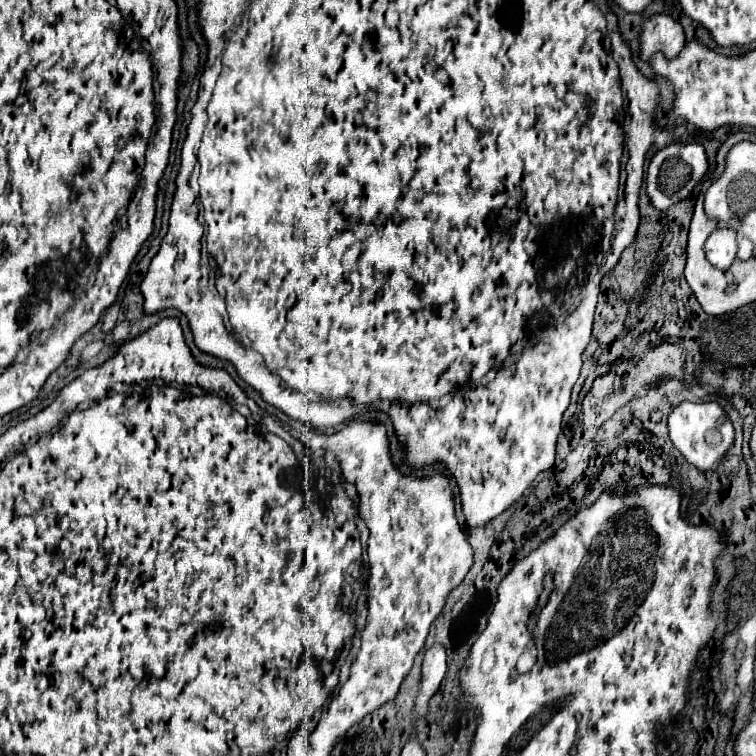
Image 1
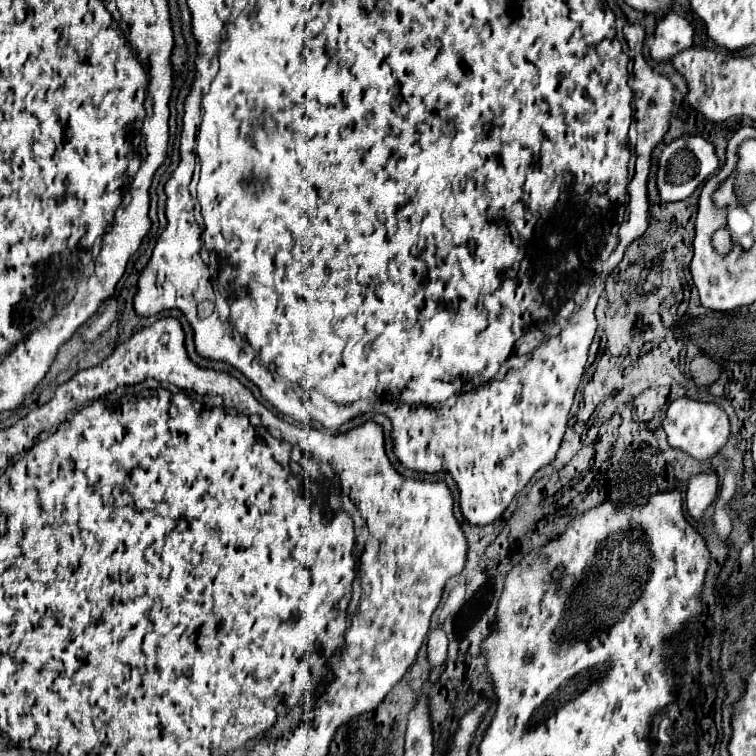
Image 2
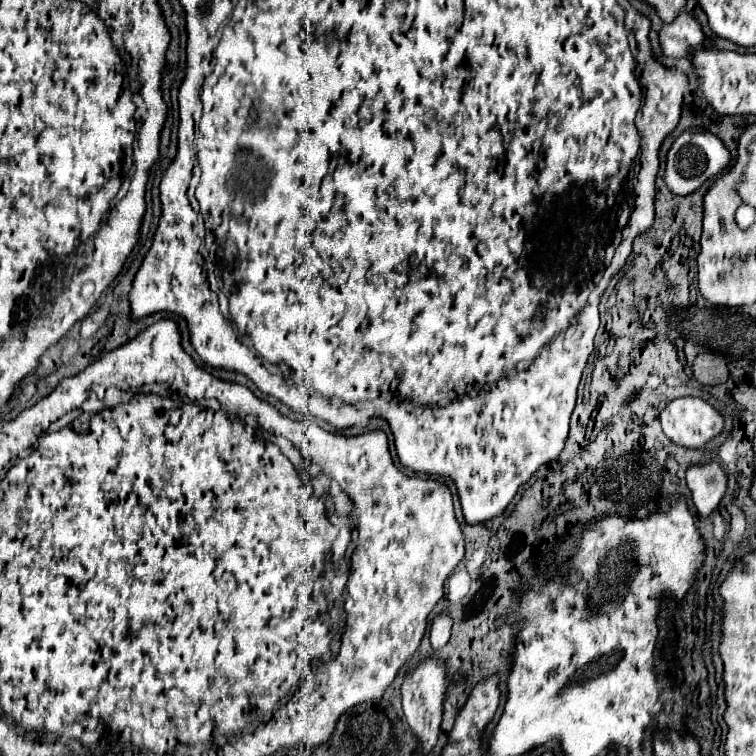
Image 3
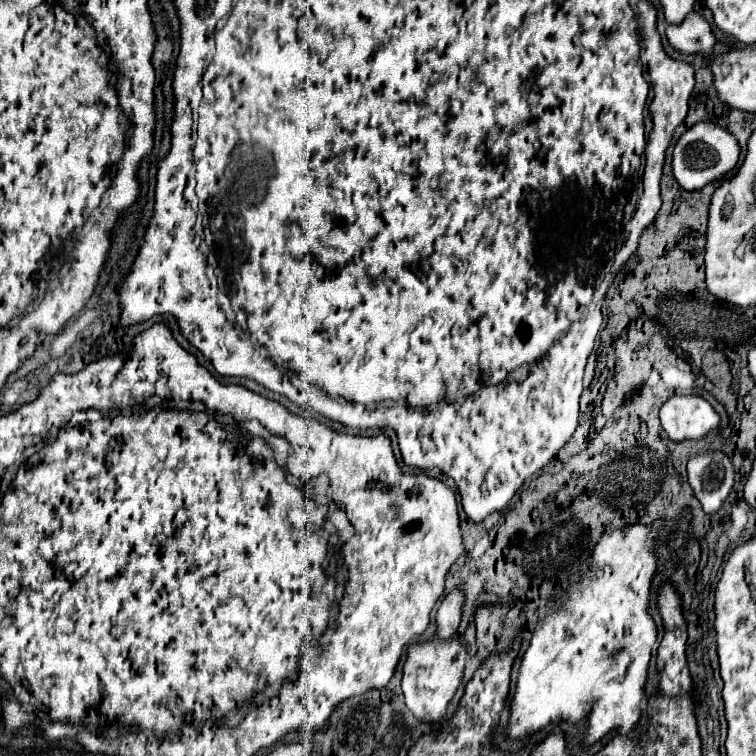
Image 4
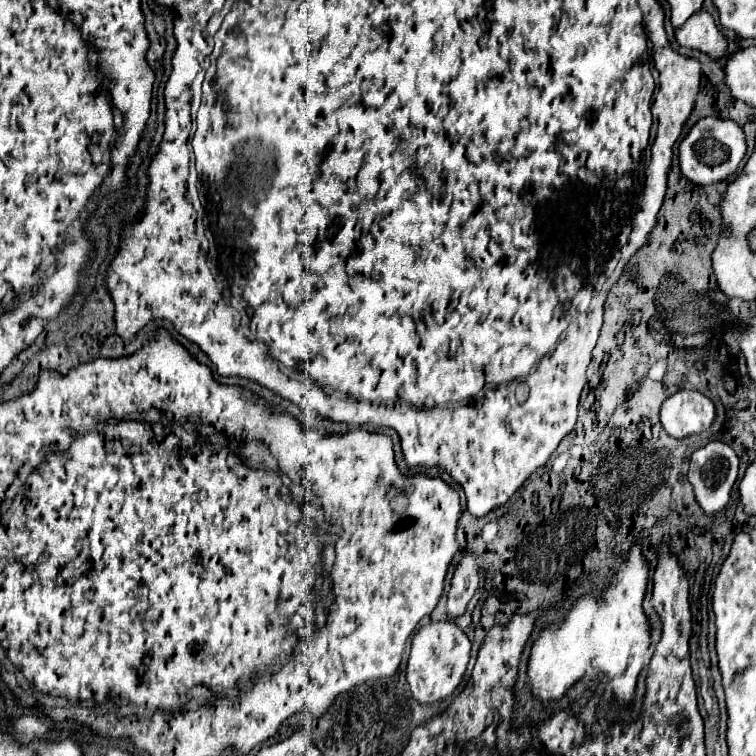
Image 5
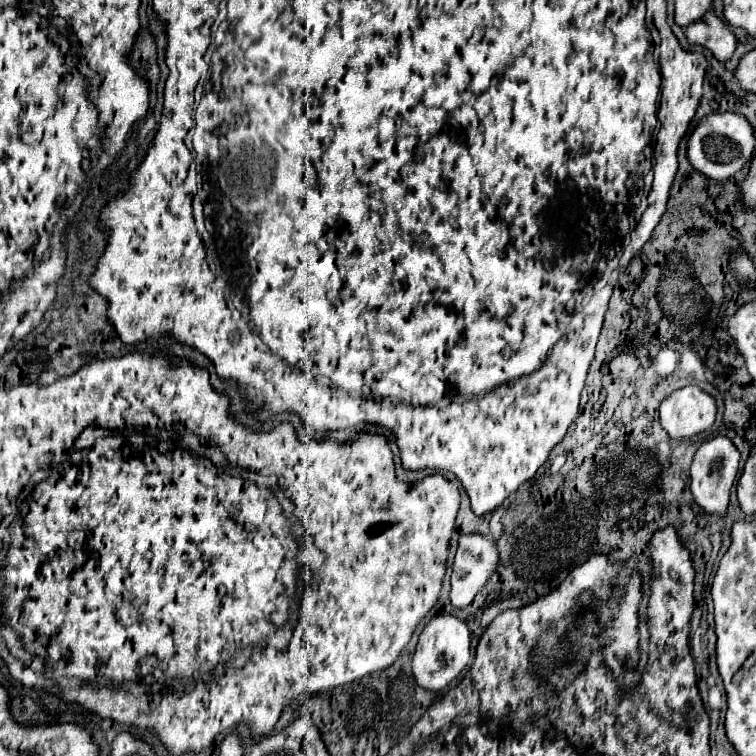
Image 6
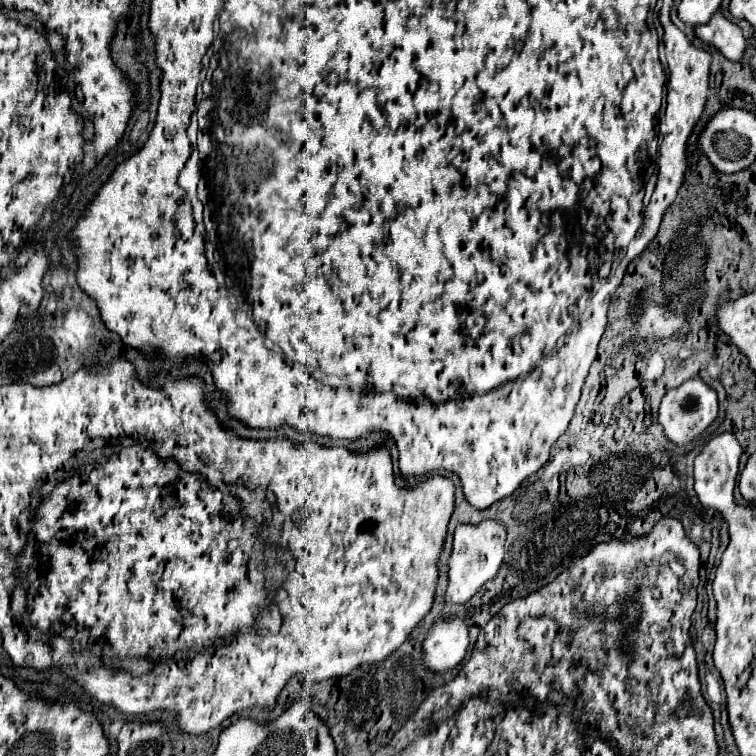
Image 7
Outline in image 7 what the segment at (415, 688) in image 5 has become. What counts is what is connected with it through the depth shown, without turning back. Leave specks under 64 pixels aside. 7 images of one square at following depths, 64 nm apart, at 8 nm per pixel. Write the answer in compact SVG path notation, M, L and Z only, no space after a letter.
M462 618L438 620L424 640L424 666L444 674L462 664L468 650L468 628Z

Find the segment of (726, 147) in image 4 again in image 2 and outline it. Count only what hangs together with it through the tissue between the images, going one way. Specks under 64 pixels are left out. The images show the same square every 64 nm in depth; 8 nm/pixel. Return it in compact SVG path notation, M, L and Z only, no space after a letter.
M682 136L668 144L664 152L658 158L658 190L662 202L676 202L686 200L704 180L708 180L720 166L720 158L716 154L716 148L712 142L708 142L704 136Z

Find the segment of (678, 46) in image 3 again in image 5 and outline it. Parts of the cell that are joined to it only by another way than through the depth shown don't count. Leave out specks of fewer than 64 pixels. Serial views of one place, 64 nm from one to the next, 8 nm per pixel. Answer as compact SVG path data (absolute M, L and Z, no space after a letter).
M698 12L696 16L692 16L682 28L676 30L676 38L680 46L702 50L714 60L724 58L728 50L728 38L720 32L708 12Z

